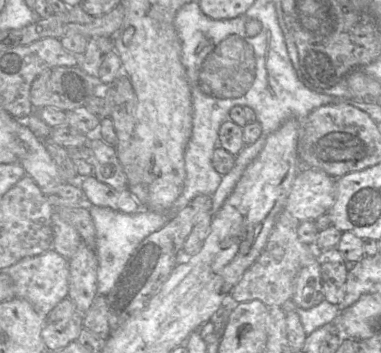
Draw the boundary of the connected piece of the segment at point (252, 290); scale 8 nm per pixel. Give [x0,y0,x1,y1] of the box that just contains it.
[230,210,317,307]

